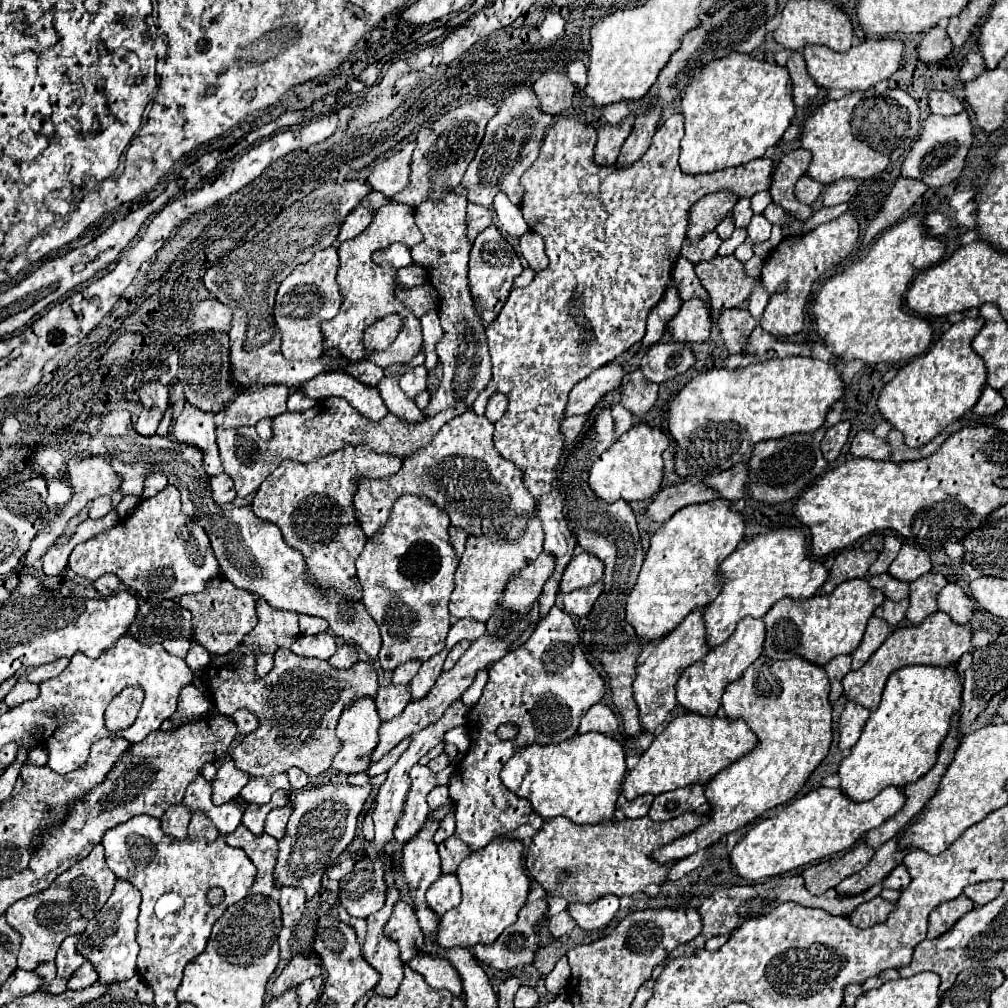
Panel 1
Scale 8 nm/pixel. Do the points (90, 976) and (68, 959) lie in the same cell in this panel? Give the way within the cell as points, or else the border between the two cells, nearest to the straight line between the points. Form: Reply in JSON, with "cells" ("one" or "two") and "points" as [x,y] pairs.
{"cells":"two","points":[[67,990],[68,979],[71,979],[72,975],[76,972],[76,969],[79,969],[80,965],[83,965],[87,960]]}

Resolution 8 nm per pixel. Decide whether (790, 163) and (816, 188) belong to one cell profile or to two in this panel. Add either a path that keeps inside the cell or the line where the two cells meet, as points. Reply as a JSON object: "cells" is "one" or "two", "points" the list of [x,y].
{"cells":"two","points":[[804,176],[798,179],[798,182],[796,183],[794,189],[794,193],[798,201],[801,201],[802,203],[811,206]]}

